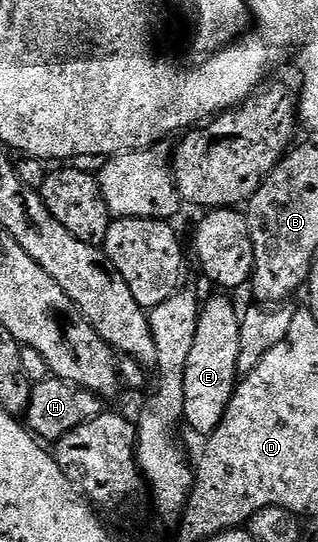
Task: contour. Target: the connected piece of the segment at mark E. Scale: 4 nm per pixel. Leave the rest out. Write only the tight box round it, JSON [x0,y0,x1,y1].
[183,295,240,435]

